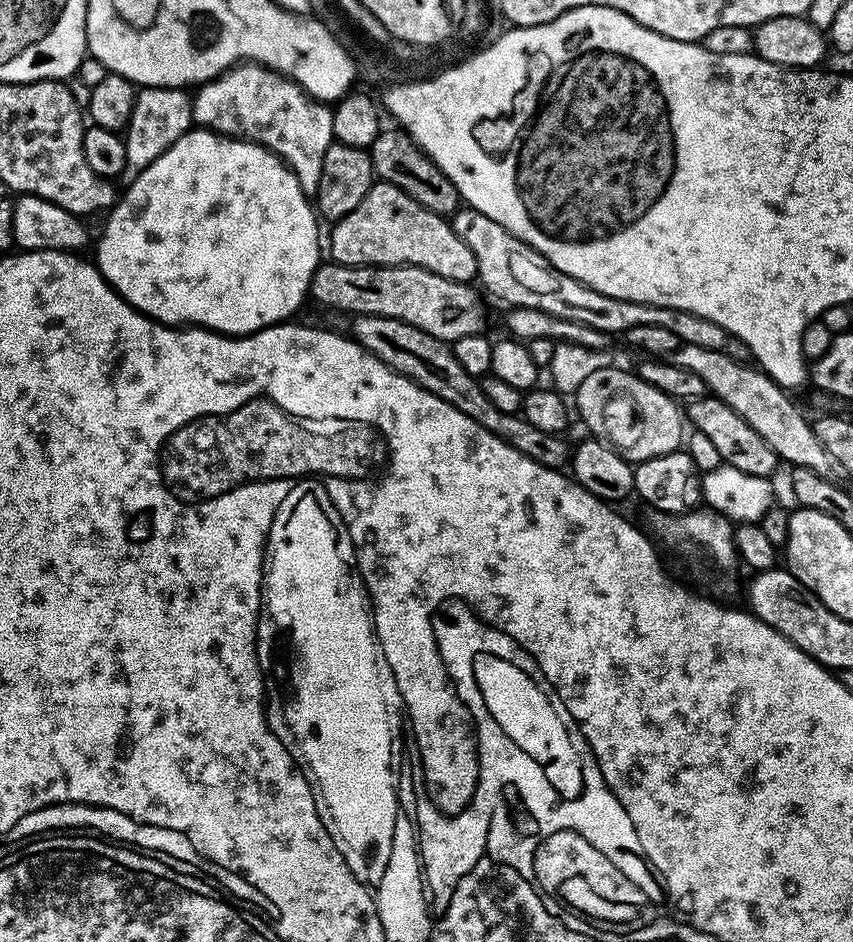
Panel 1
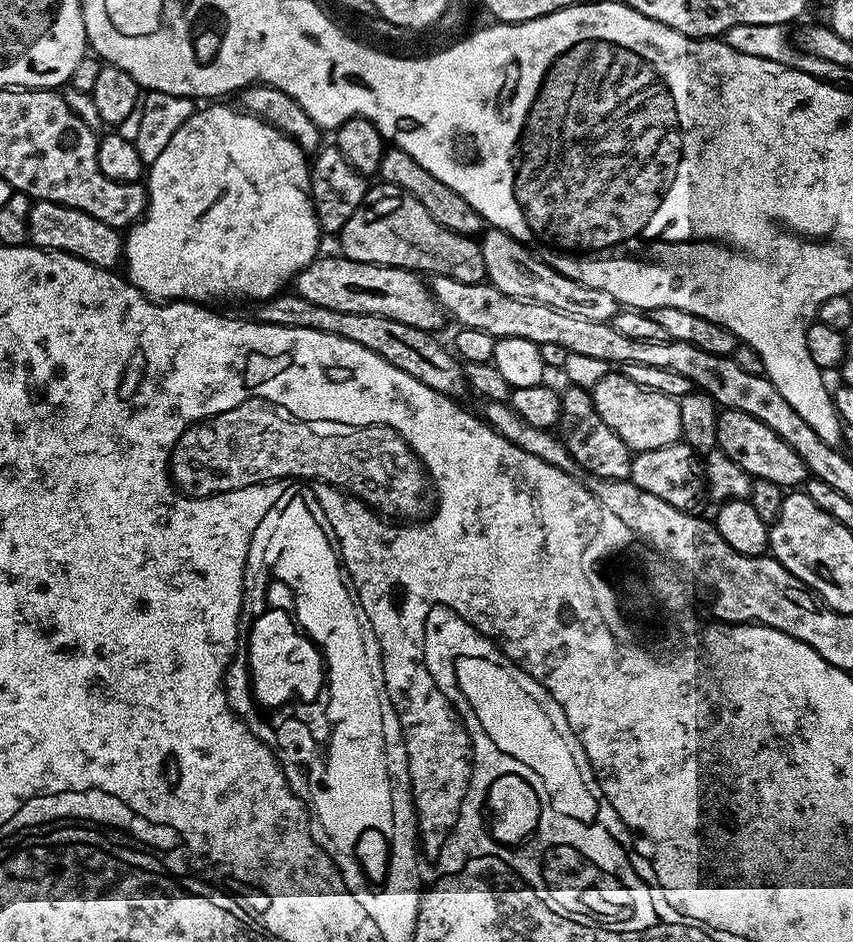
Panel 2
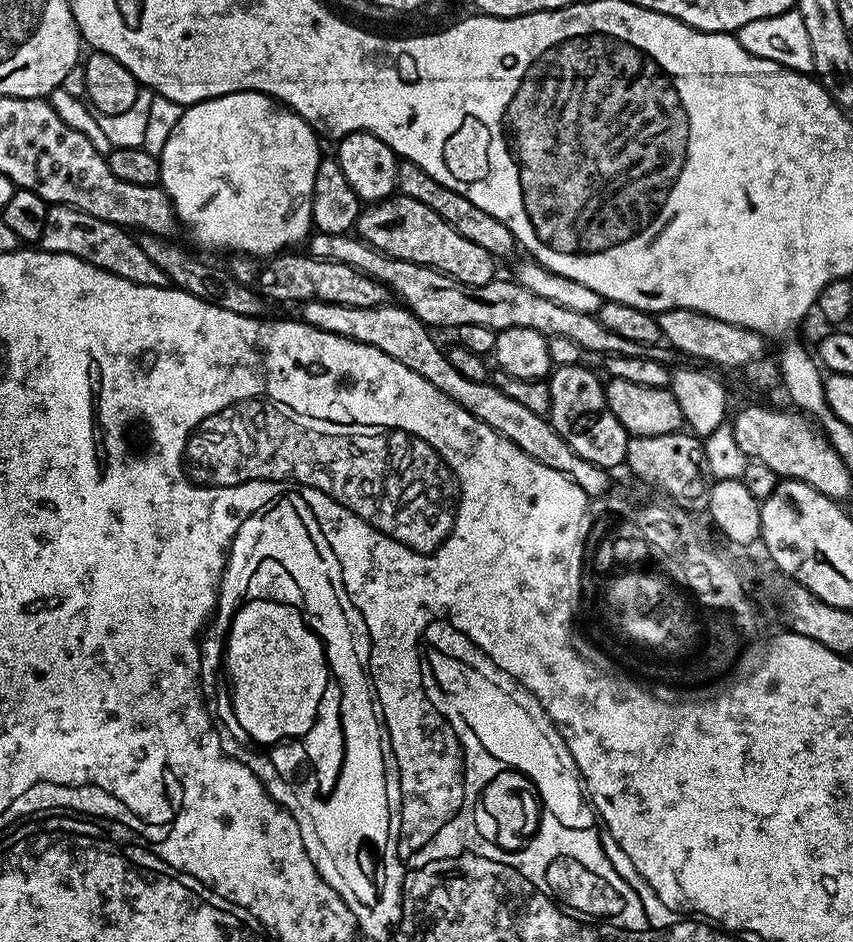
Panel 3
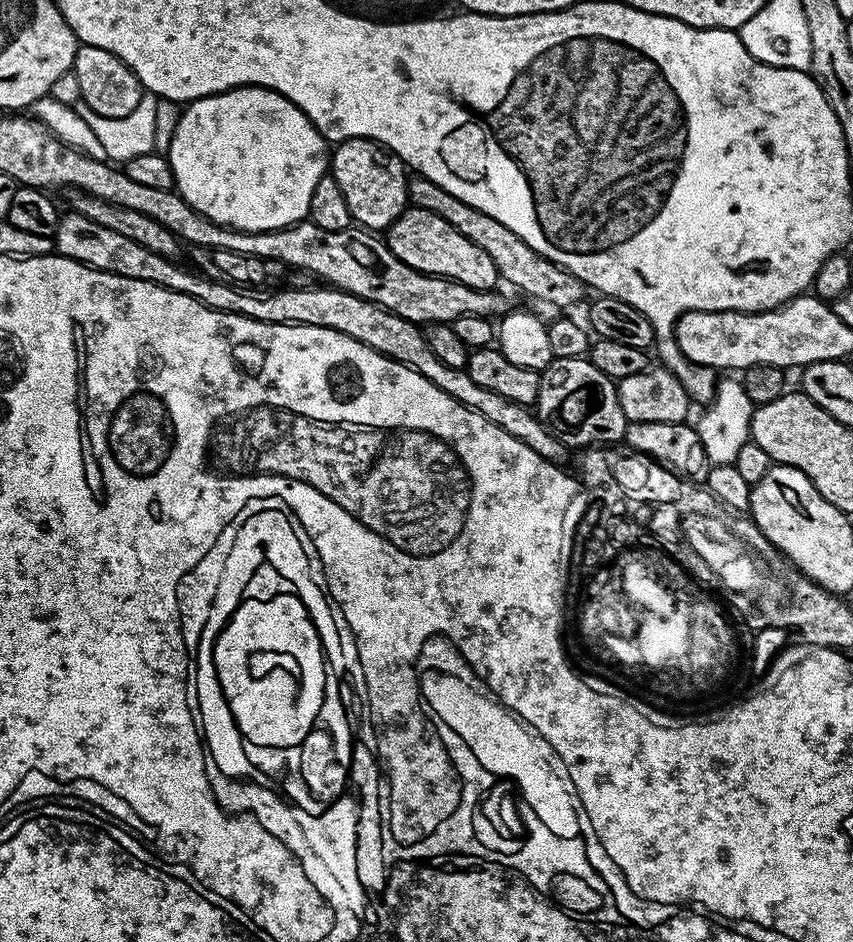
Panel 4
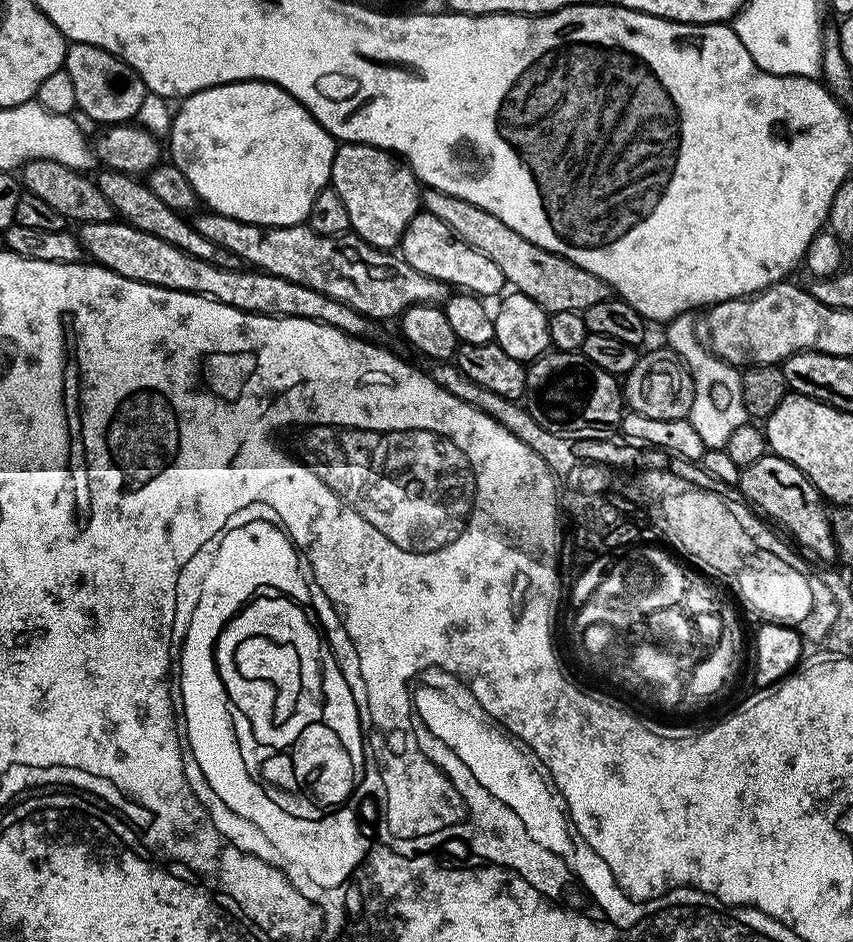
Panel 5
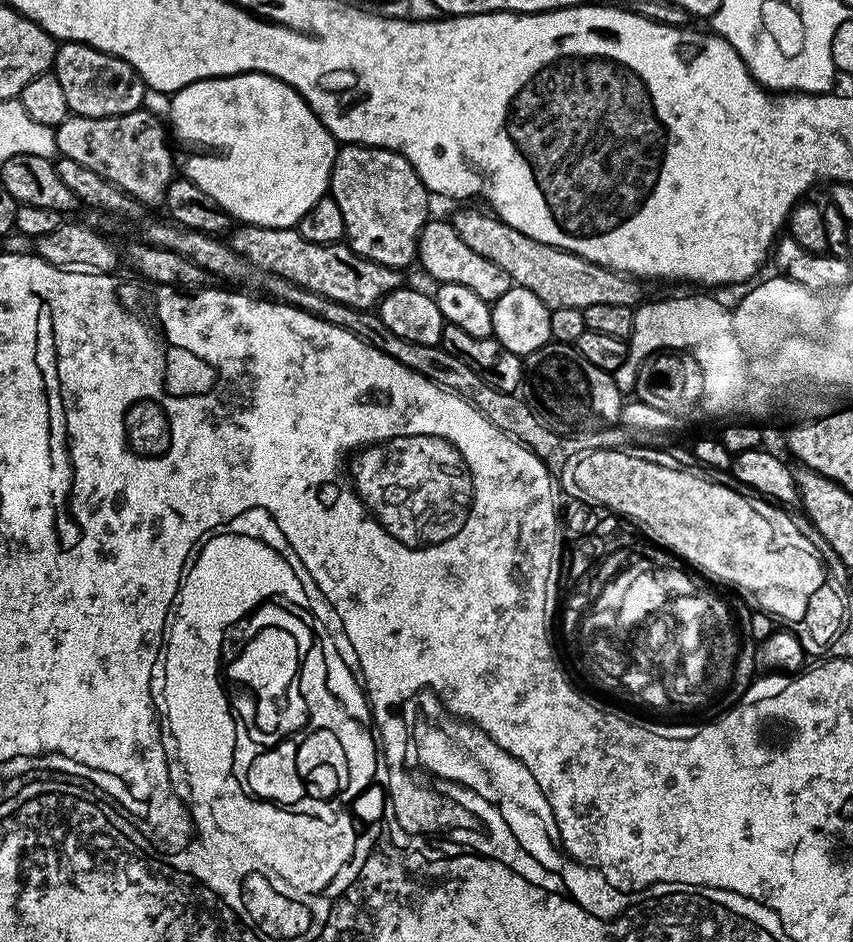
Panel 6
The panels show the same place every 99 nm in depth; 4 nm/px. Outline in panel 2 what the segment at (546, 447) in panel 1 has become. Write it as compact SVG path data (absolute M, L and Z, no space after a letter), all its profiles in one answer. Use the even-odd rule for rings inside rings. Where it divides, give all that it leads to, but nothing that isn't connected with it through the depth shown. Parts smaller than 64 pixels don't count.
M285 290L268 300L259 301L255 308L254 316L259 323L334 334L338 338L358 342L358 346L366 346L366 350L378 354L383 360L390 362L390 366L406 370L410 378L418 378L418 382L430 386L430 390L453 398L460 398L460 395L466 392L461 361L453 353L452 357L436 341L437 337L433 333L406 326L406 322L394 322L378 314L350 314L342 310L326 310L326 306L317 306L315 302L297 296L292 290Z

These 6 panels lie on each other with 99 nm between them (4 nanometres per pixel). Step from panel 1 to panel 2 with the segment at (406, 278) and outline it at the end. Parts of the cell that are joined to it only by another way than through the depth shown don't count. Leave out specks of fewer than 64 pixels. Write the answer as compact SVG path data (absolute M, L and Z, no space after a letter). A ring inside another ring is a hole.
M342 254L336 256L317 255L316 259L296 275L294 291L297 296L326 306L326 310L342 310L350 314L378 314L394 322L406 322L418 330L433 334L446 321L446 313L436 299L425 277L409 268L387 268L370 262L354 262Z

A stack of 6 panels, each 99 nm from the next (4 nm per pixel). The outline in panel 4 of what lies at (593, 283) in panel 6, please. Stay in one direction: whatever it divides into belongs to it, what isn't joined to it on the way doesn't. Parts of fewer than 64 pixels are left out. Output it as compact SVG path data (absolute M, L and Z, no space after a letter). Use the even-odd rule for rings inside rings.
M419 174L409 175L408 178L408 203L411 207L430 210L430 214L438 214L438 218L446 218L450 226L458 230L465 238L470 238L474 246L482 246L490 258L494 258L496 263L496 275L501 281L513 284L520 292L525 292L532 300L542 302L554 302L562 310L572 310L576 303L583 298L586 293L586 285L574 274L570 274L565 268L559 268L554 262L550 262L538 250L526 246L510 226L502 226L498 218L490 218L490 214L482 214L474 206L462 202L462 198L454 198L442 186L430 182L430 178Z

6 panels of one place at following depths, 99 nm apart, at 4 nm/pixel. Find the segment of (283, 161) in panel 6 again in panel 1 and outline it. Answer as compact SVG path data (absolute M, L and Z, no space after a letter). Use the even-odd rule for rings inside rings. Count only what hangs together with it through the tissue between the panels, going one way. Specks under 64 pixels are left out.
M199 126L180 136L168 150L142 170L134 182L119 193L118 199L107 213L104 233L96 244L94 263L104 275L108 285L127 304L134 306L158 324L195 326L219 332L221 336L252 336L264 328L291 321L292 316L307 301L312 286L312 275L322 263L320 257L320 228L316 225L317 213L313 201L302 190L298 178L276 157L269 148L255 144L253 140L237 140L234 136L221 136Z

